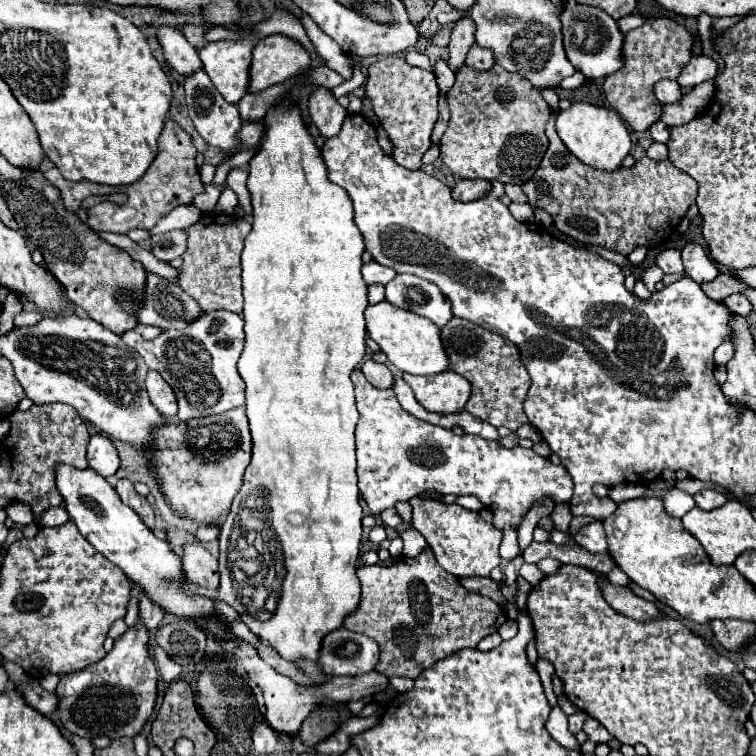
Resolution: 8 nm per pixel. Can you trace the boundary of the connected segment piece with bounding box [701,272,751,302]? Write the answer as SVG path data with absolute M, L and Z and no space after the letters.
M725 272L721 274L715 282L709 282L709 284L701 284L703 292L713 298L713 300L725 300L729 294L737 294L737 292L745 292L747 288L751 288L747 282L743 282L741 278L737 278L735 274L731 272Z

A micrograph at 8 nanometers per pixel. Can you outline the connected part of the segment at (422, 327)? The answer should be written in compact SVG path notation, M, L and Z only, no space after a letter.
M385 300L375 306L367 306L365 320L367 320L369 336L381 346L381 350L387 354L389 362L395 364L401 372L439 374L439 372L449 370L449 358L445 354L439 328L431 320L405 312L401 308L395 308Z

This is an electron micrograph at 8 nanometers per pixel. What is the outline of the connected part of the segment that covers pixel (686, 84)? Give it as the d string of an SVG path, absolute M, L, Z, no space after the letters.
M695 56L691 62L681 70L677 82L683 88L693 88L705 80L713 80L717 74L717 64L707 56Z

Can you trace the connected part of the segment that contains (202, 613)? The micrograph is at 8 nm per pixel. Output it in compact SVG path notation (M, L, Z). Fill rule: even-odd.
M57 466L57 488L61 496L65 498L65 508L71 516L71 520L77 524L79 532L115 566L119 566L125 576L141 586L145 594L161 606L165 612L173 614L175 618L183 618L187 622L197 624L201 630L205 630L207 638L213 638L217 642L231 642L237 640L237 636L229 630L227 620L215 612L215 602L211 598L199 596L199 594L187 594L183 590L183 584L187 582L181 566L181 558L175 556L171 550L171 544L167 540L161 540L155 536L153 530L149 530L143 520L119 500L119 494L115 488L95 470L77 470L73 466Z

